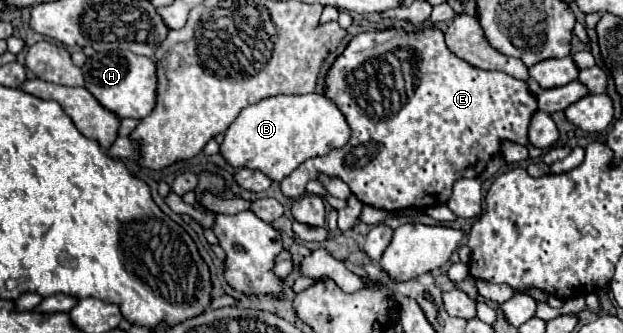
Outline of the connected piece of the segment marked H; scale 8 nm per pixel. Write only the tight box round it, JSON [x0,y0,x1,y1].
[81,51,157,119]

